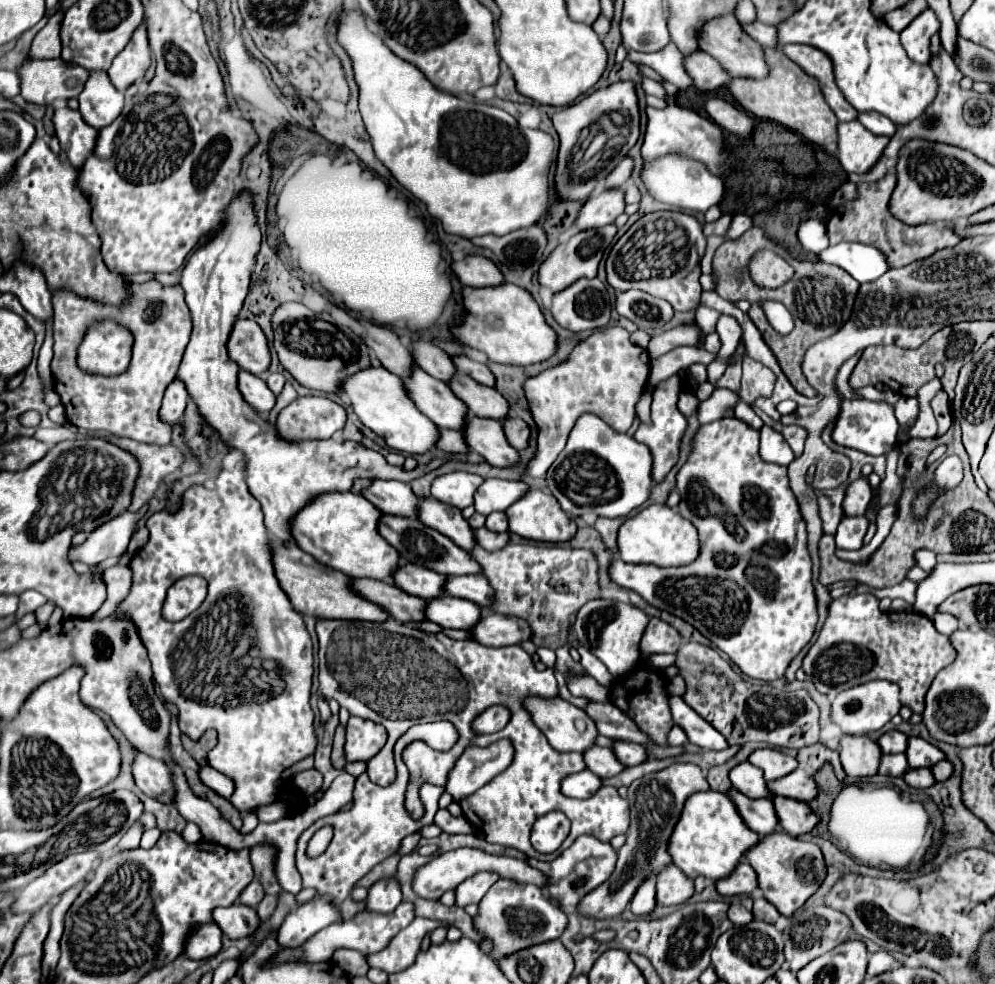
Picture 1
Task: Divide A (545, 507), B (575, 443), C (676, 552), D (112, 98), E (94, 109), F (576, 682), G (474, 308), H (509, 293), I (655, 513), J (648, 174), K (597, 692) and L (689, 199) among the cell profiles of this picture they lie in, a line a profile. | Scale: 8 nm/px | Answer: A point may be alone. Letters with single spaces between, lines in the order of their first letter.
A
B
C I
D E
F K
G H
J L

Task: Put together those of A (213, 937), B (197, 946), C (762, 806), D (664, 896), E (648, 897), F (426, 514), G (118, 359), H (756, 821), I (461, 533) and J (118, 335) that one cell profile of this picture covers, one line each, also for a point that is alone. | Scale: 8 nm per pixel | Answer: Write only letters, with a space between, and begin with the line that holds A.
A B
C H
D
E
F I
G J

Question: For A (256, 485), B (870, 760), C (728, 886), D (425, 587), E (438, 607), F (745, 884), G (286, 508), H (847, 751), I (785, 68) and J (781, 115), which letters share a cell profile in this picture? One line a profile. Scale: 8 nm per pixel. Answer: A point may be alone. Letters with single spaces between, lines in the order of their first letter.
A G
B H
C F
D
E
I J

